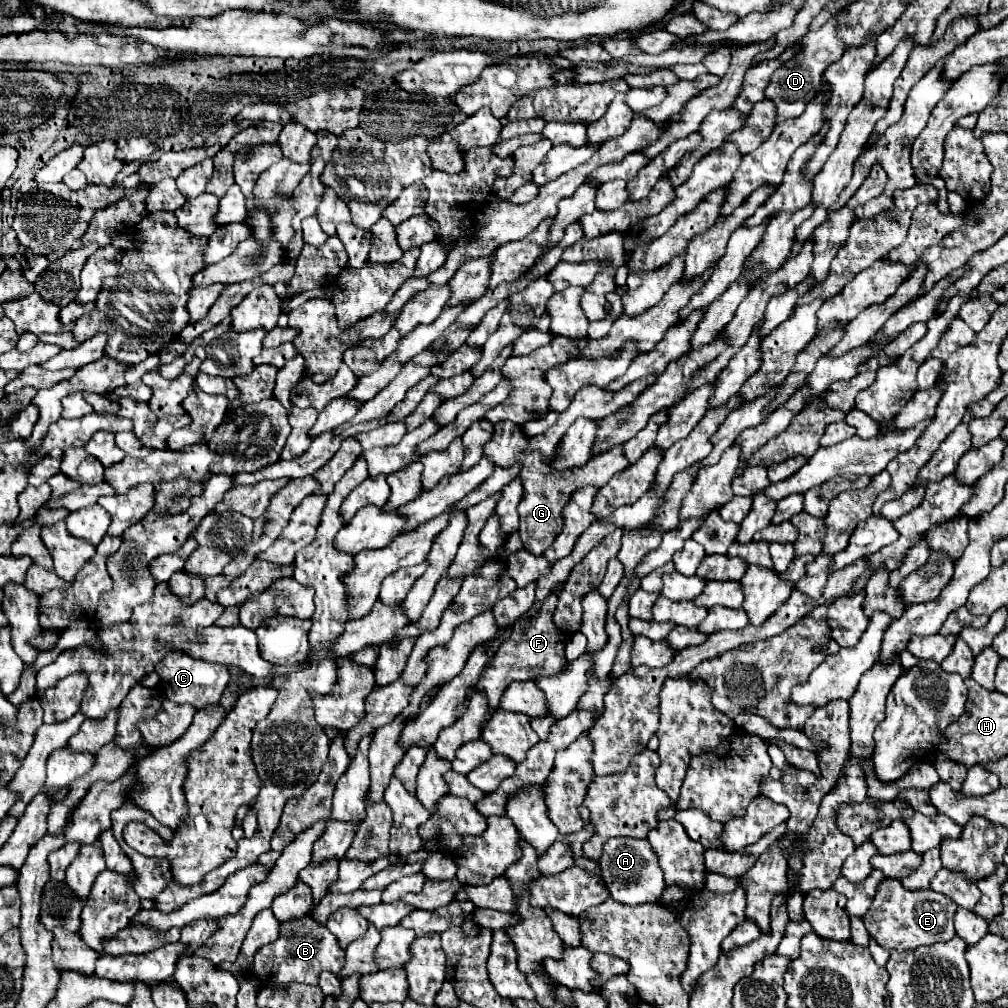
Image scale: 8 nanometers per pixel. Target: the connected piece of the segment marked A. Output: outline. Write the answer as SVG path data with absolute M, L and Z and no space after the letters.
M630 837L608 839L602 847L598 867L604 883L612 893L612 899L624 905L640 905L640 901L656 901L656 897L660 897L660 893L666 887L664 873L656 861L656 853L648 843L648 839L630 839Z

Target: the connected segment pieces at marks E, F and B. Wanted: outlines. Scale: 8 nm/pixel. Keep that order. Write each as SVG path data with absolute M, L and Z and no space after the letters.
M886 879L872 901L872 907L864 915L864 925L872 939L886 951L908 951L918 949L922 945L950 941L956 935L954 933L956 909L958 909L956 903L948 901L942 895L936 895L932 889L920 893L906 893L900 881Z
M552 593L552 597L544 601L544 609L540 609L536 621L518 621L512 635L498 647L488 667L484 669L480 681L476 683L476 691L486 695L490 709L488 715L500 709L502 693L508 689L510 683L534 681L540 675L558 675L566 669L566 657L564 657L566 635L560 629L556 629L556 625L552 625L552 609L556 607L556 597L558 593Z
M302 915L298 919L280 923L280 937L258 949L254 955L252 975L260 981L260 985L266 985L266 981L272 983L308 983L318 985L318 977L322 971L332 971L334 975L340 973L344 965L344 949L338 945L338 939L320 923L312 919L312 915Z

